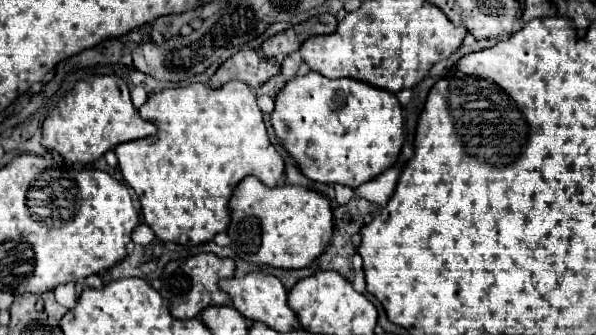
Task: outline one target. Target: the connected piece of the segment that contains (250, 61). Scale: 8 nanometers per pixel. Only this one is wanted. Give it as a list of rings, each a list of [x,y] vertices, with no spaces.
[[[243,48],[219,66],[219,70],[209,80],[209,86],[219,88],[231,80],[241,80],[251,88],[259,88],[277,74],[279,64],[275,58],[261,58],[255,50]]]

